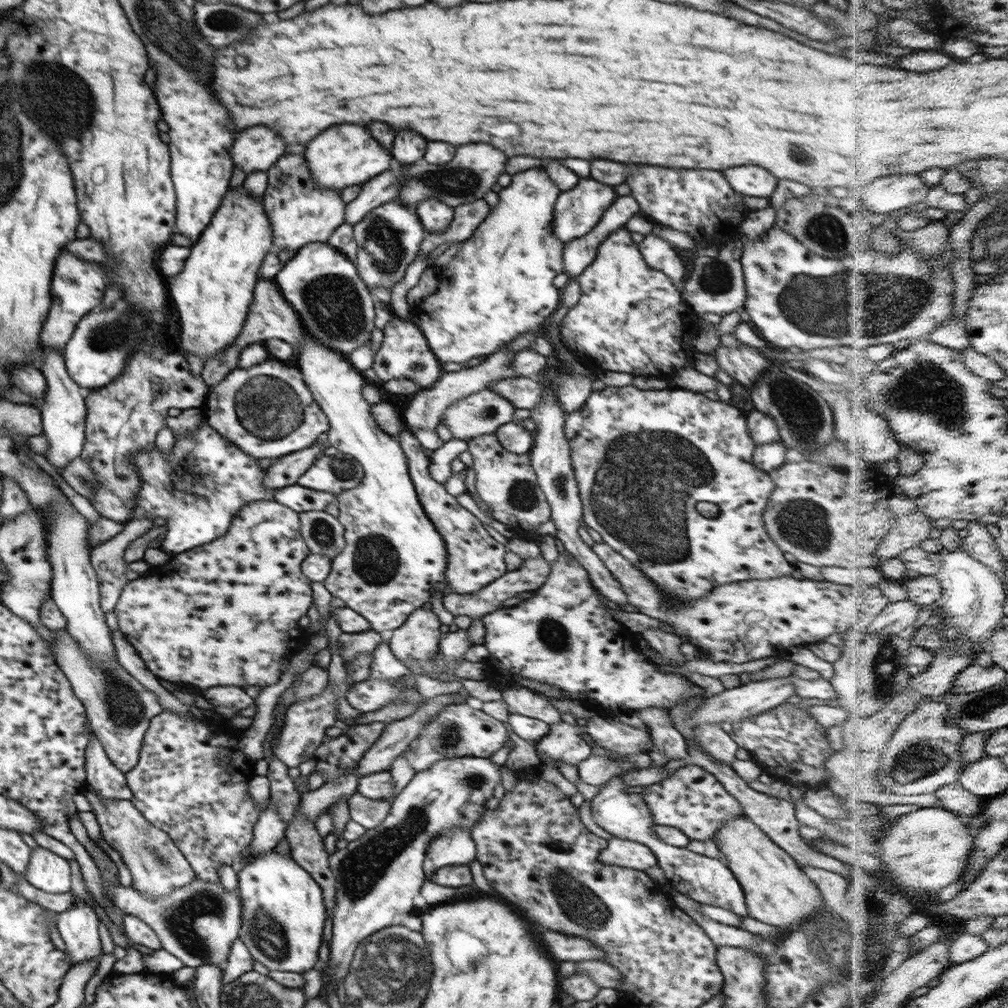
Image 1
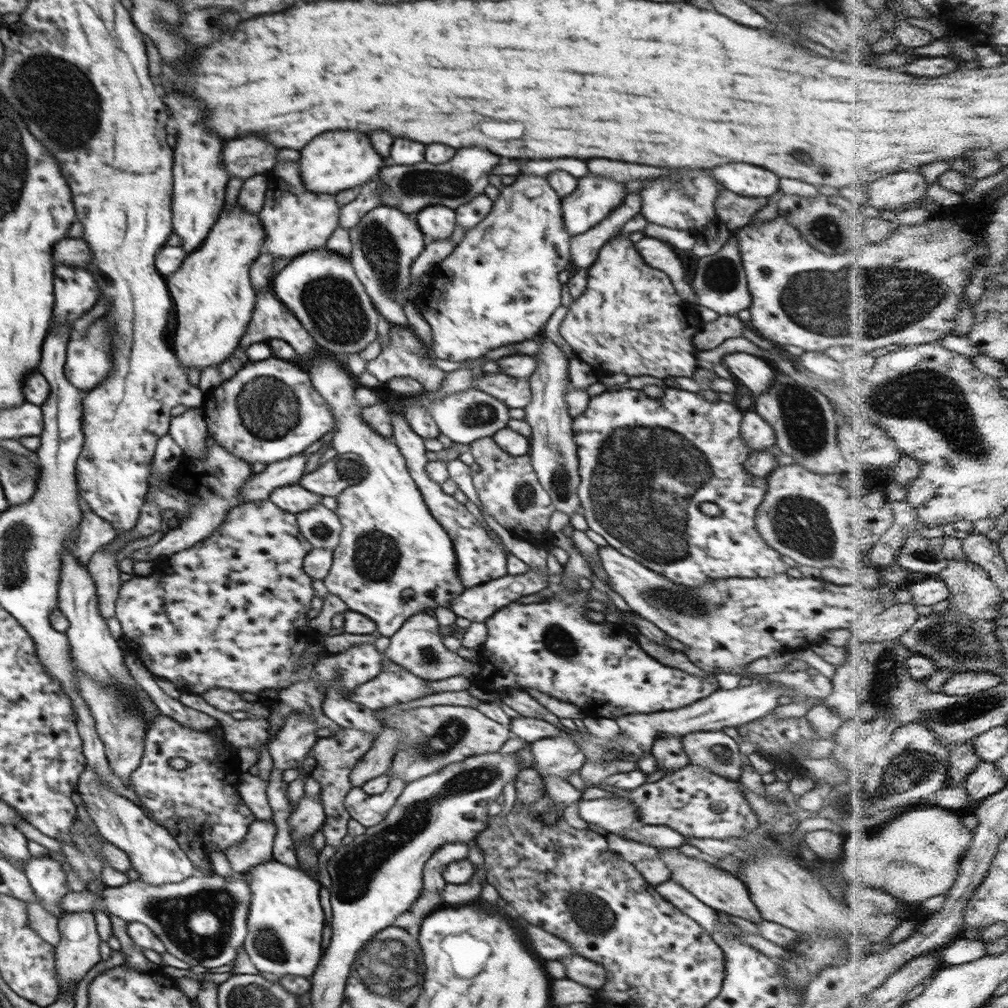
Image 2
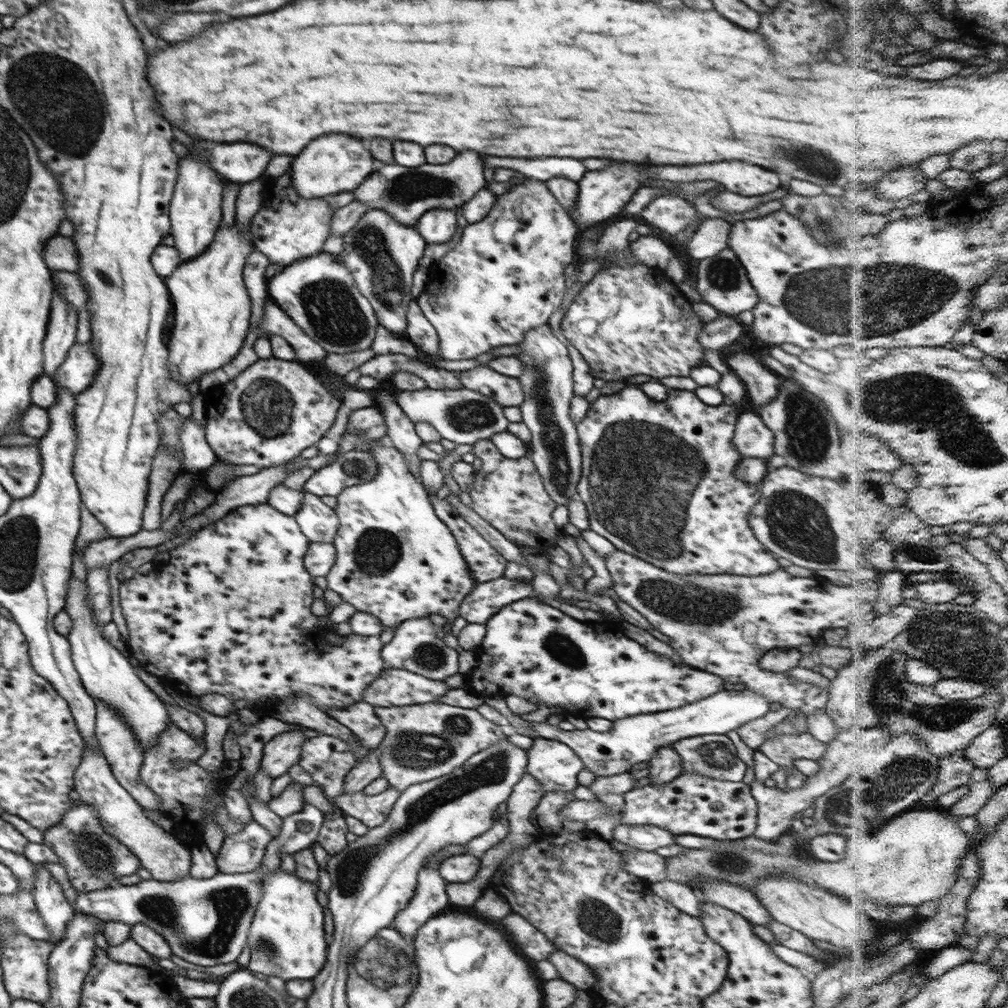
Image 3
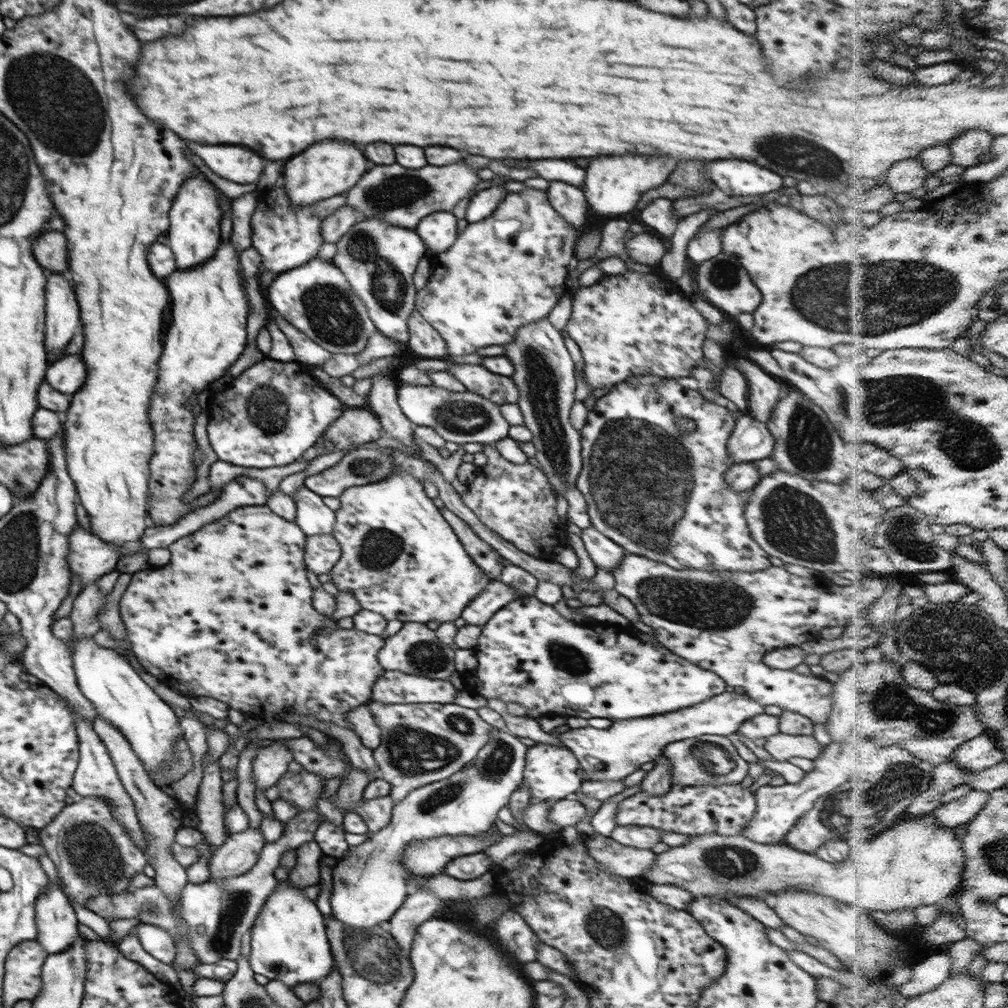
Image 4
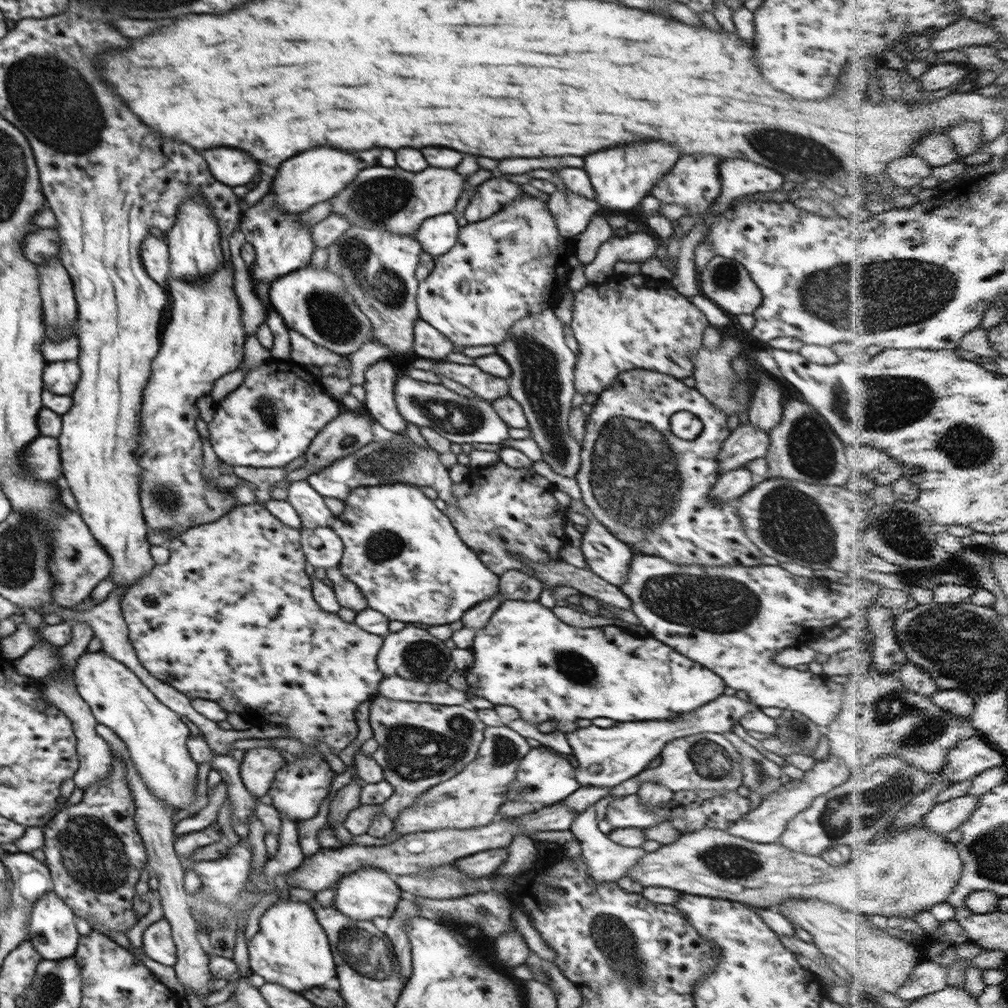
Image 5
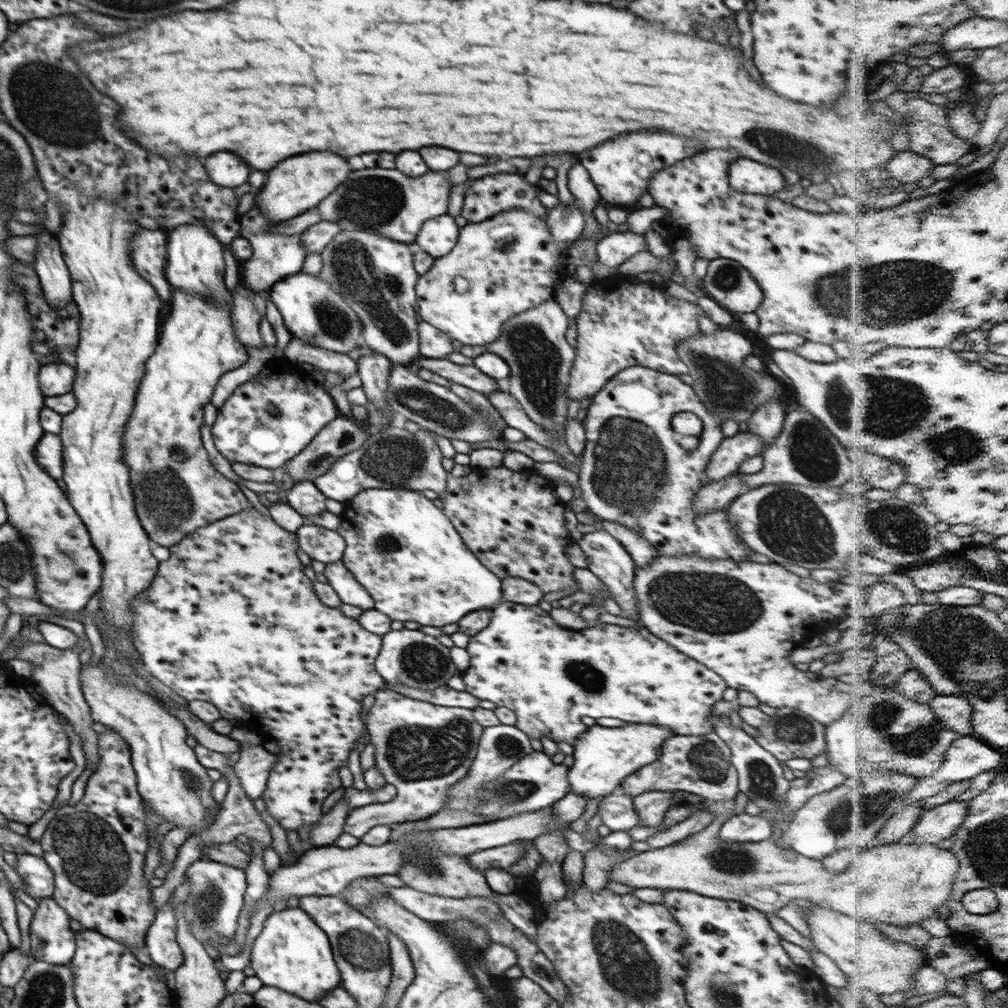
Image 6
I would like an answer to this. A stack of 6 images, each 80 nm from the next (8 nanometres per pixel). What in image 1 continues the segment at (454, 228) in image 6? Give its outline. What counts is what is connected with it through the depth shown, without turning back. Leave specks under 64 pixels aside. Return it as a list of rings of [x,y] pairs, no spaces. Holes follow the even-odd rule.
[[[437,198],[422,200],[414,208],[422,226],[429,233],[442,233],[453,221],[455,207],[440,202]]]

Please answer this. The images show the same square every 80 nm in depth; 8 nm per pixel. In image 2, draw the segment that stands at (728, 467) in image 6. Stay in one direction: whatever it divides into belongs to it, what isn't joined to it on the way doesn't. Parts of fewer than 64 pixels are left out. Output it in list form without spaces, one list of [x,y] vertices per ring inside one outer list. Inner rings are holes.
[[[754,409],[743,413],[741,439],[750,452],[760,452],[775,448],[775,430]]]

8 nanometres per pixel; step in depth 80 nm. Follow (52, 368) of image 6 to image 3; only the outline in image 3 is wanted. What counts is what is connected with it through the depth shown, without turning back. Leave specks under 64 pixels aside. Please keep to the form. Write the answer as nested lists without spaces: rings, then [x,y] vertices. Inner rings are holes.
[[[91,341],[86,344],[75,342],[53,374],[53,382],[77,395],[90,386],[98,367],[99,360],[93,353]]]

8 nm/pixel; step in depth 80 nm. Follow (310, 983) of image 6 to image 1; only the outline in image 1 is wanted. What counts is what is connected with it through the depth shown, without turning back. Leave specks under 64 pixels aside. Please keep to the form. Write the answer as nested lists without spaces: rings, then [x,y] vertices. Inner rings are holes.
[[[275,849],[248,860],[237,871],[242,903],[242,928],[240,937],[248,947],[253,961],[263,964],[269,971],[304,974],[319,965],[318,948],[322,944],[322,930],[327,910],[321,886],[289,854],[284,856]]]

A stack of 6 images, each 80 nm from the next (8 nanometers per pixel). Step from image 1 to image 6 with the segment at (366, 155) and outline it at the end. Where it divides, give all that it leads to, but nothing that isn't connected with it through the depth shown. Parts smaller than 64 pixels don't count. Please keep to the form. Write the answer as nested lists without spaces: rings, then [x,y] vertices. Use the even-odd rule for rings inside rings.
[[[310,152],[296,158],[288,158],[286,162],[278,162],[278,166],[268,172],[268,180],[255,198],[255,207],[270,220],[289,221],[316,207],[330,192],[337,189],[336,186],[340,182],[348,178],[348,174],[348,162],[332,152]]]

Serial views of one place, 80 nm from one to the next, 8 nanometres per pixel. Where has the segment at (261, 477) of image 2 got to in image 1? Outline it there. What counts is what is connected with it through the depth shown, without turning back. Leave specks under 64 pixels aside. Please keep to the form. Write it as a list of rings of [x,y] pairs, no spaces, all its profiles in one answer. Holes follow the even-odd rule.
[[[315,441],[312,446],[304,448],[304,450],[280,457],[267,468],[264,487],[278,489],[298,483],[298,479],[312,466],[322,449],[328,446],[327,442],[322,445]]]

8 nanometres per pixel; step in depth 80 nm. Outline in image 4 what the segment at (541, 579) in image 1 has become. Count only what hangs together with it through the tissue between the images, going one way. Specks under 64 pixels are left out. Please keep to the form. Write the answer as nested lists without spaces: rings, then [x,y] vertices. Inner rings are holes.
[[[494,579],[466,608],[461,618],[466,625],[484,626],[503,606],[520,597],[515,588]]]

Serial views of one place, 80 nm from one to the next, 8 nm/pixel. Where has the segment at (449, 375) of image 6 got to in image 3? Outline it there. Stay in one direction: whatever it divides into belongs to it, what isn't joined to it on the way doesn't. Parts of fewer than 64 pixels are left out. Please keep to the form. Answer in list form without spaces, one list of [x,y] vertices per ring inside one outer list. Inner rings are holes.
[[[486,364],[456,373],[464,387],[493,398],[503,407],[520,406],[524,402],[519,380],[500,374]]]

